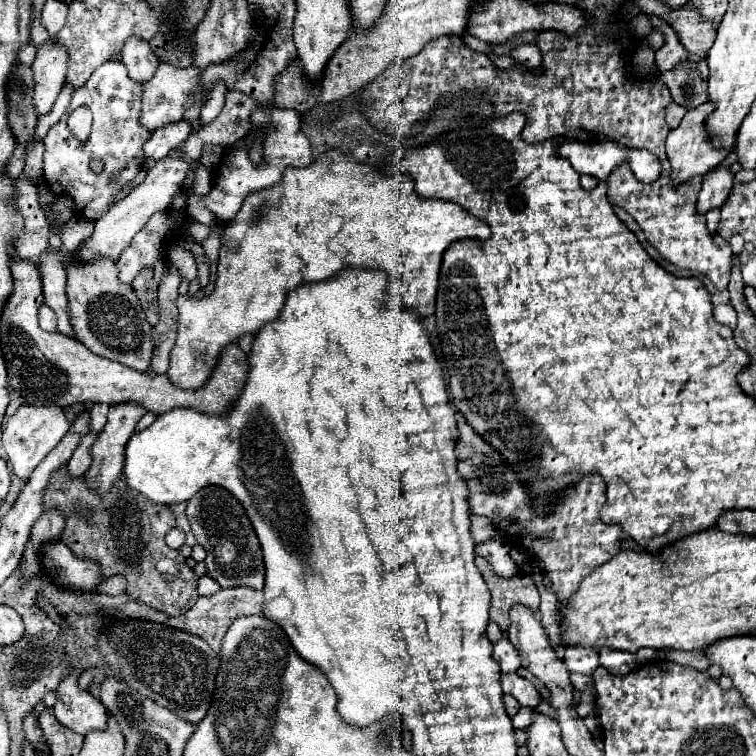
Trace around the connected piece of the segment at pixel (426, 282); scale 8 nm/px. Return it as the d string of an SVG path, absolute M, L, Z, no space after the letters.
M327 150L305 168L289 168L277 186L251 192L237 216L225 226L221 236L215 290L201 300L193 296L177 298L177 340L171 350L171 366L167 376L179 388L201 388L213 372L221 350L227 344L237 342L243 334L255 334L261 324L275 320L293 288L307 282L327 280L347 266L385 270L387 294L393 298L393 304L401 304L403 308L421 314L421 318L427 318L435 312L443 252L457 240L487 240L489 236L489 226L471 216L465 208L453 202L421 198L413 190L413 178L409 178L407 172L387 176L369 164L357 162L349 154Z

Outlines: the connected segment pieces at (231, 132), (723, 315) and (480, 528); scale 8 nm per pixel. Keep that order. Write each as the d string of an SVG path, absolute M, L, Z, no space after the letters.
M237 90L227 92L225 108L221 110L221 114L213 122L201 126L201 130L193 132L185 140L181 152L175 148L171 152L171 156L183 158L183 160L193 160L193 158L201 156L203 144L229 146L229 144L243 140L249 134L249 126L251 126L249 118L251 118L253 110L257 110L257 106L259 106L259 102L255 102L247 94L241 94Z
M727 304L727 306L717 306L713 314L715 314L715 320L717 320L719 324L727 324L727 326L735 328L735 324L737 324L737 312L733 310L731 304Z
M475 514L471 516L471 526L473 526L473 538L475 538L477 544L479 544L479 542L485 542L485 540L491 538L493 532L495 532L493 524L491 524L487 518L475 516Z

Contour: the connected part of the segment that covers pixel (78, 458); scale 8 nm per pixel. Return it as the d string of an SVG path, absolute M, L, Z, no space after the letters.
M89 432L89 434L85 434L81 438L77 450L73 452L73 456L71 456L69 464L67 464L69 466L69 474L79 476L79 474L85 474L85 470L89 470L89 462L91 462L89 450L91 450L95 440L97 440L97 432Z

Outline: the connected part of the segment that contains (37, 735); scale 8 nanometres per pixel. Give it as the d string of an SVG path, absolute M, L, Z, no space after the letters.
M33 712L25 718L25 722L23 722L23 732L25 732L29 744L33 746L35 754L37 754L39 750L43 750L43 748L49 748L47 742L45 742L45 738L43 738L43 730L41 730L41 726L39 726L39 720L37 720L37 716L35 716Z

